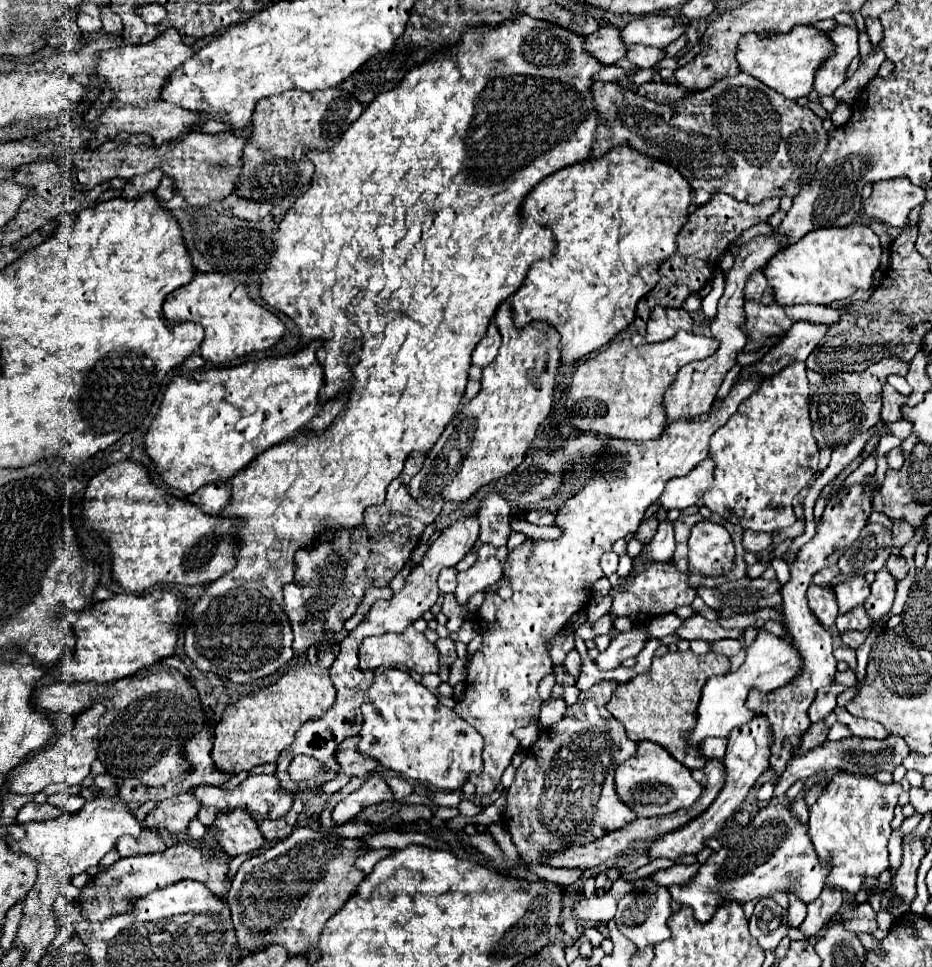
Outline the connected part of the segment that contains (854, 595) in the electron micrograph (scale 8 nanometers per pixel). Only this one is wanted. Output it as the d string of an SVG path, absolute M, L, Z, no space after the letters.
M852 575L848 577L844 583L840 583L838 587L834 587L834 593L838 597L838 605L840 605L840 613L862 605L870 593L870 585L864 579L864 575Z

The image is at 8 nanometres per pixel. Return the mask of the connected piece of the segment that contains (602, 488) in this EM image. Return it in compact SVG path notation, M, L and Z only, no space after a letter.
M752 379L752 383L734 385L728 397L716 401L708 413L670 423L660 439L644 443L608 439L608 453L600 457L596 467L600 473L556 513L556 525L562 527L564 533L554 541L528 539L510 551L504 577L510 579L513 595L510 599L500 599L494 591L486 593L478 615L490 631L482 637L482 647L472 655L468 665L466 697L454 707L456 715L484 735L484 769L480 775L472 773L468 777L468 781L476 785L476 799L496 789L504 769L520 749L520 739L514 737L514 729L538 723L542 707L538 683L542 675L552 671L552 659L544 641L558 635L566 621L590 601L590 585L604 577L600 557L610 551L618 539L636 533L644 511L658 501L664 485L672 477L688 475L708 457L710 435L728 421L738 409L738 403L758 389L758 383L760 379Z

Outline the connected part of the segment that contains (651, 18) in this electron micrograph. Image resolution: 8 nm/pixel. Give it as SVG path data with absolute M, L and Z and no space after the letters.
M646 15L638 17L632 23L628 23L622 29L622 39L626 45L642 43L650 47L668 47L670 43L676 43L680 37L686 35L684 23L676 23L670 15Z

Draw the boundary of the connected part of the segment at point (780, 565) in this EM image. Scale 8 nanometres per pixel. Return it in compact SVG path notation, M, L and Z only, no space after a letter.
M775 558L771 561L771 565L775 570L776 579L780 584L784 584L790 578L790 570L788 564L781 558Z

